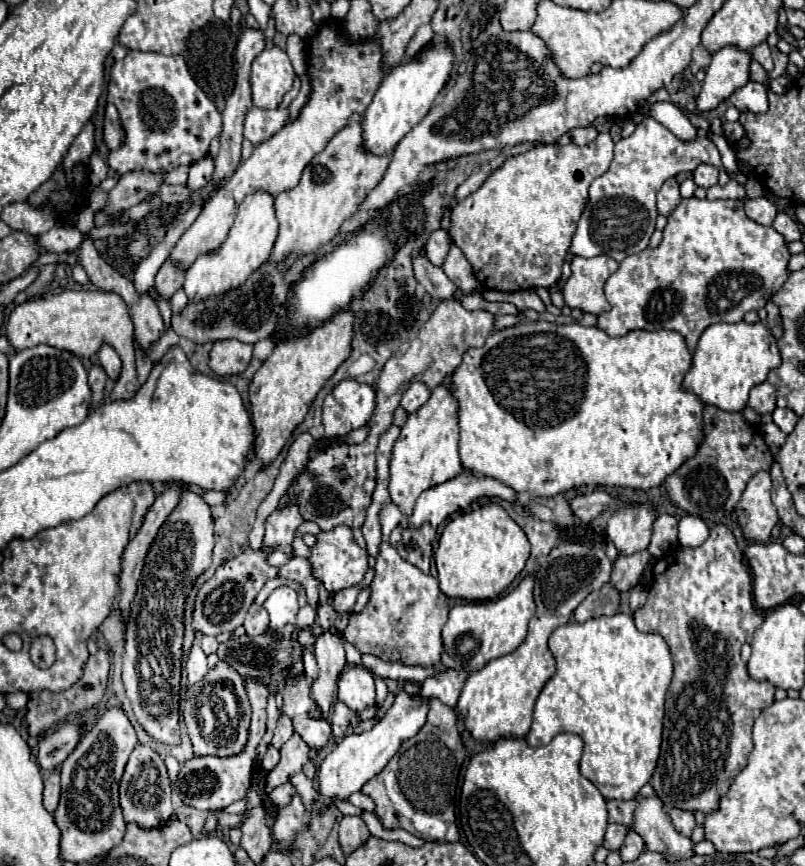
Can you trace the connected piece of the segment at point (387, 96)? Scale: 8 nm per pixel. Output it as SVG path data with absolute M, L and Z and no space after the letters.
M441 42L435 48L427 48L423 56L413 58L399 68L393 68L389 76L381 82L379 90L373 96L367 112L363 114L363 142L361 148L375 156L391 156L397 142L415 126L419 124L425 114L429 112L433 100L443 90L445 82L449 80L449 72L453 66L453 54L449 44Z

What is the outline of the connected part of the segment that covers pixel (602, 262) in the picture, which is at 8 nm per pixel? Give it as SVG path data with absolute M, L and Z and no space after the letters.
M605 254L595 258L573 256L571 276L563 286L565 304L591 314L607 312L611 306L603 294L603 284L617 270L617 266L619 264Z

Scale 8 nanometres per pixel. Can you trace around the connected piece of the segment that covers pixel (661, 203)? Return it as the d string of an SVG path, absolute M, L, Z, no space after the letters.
M669 178L661 190L657 192L657 210L663 216L669 216L681 202L681 194L679 194L679 184L675 178Z

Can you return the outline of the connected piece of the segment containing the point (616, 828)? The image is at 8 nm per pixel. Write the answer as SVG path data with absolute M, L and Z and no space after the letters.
M609 824L607 832L605 832L605 842L603 842L603 846L605 846L607 850L617 850L617 848L623 844L625 834L627 834L627 826L623 826L623 824Z

